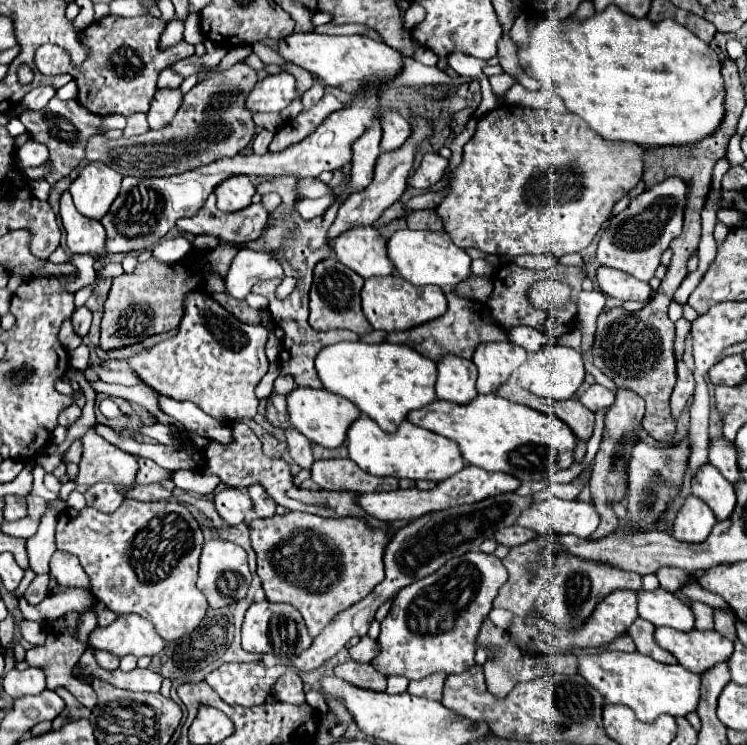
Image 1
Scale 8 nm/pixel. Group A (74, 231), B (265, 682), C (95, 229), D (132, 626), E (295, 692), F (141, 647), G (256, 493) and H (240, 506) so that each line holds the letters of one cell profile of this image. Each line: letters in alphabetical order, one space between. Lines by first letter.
A C
B
D F
E
G
H

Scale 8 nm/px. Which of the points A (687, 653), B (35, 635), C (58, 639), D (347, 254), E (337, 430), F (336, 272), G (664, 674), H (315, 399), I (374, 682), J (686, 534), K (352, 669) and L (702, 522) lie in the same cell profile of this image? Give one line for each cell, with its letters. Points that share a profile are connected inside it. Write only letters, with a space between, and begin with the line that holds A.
A
B
C
D
E H
F
G
I K
J L

